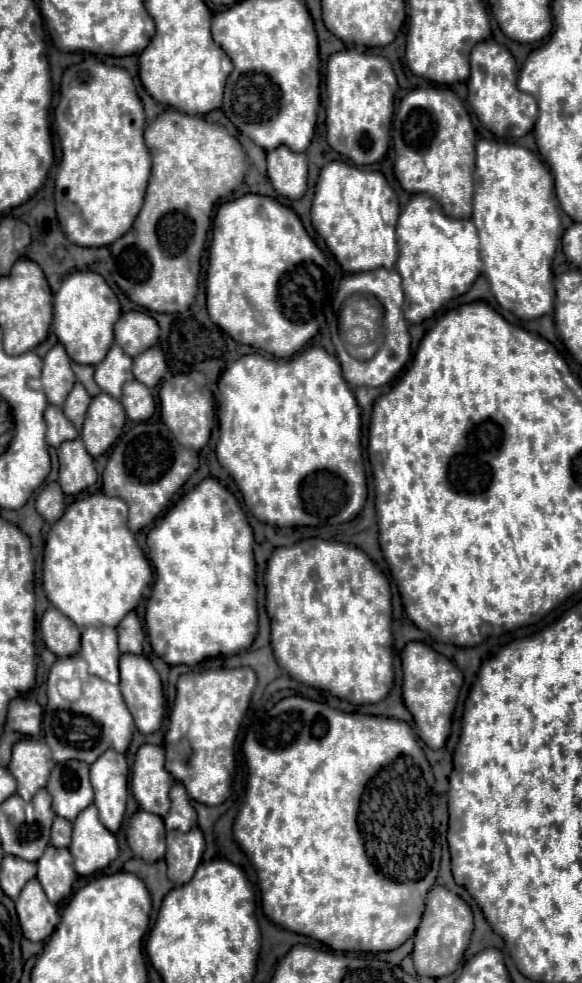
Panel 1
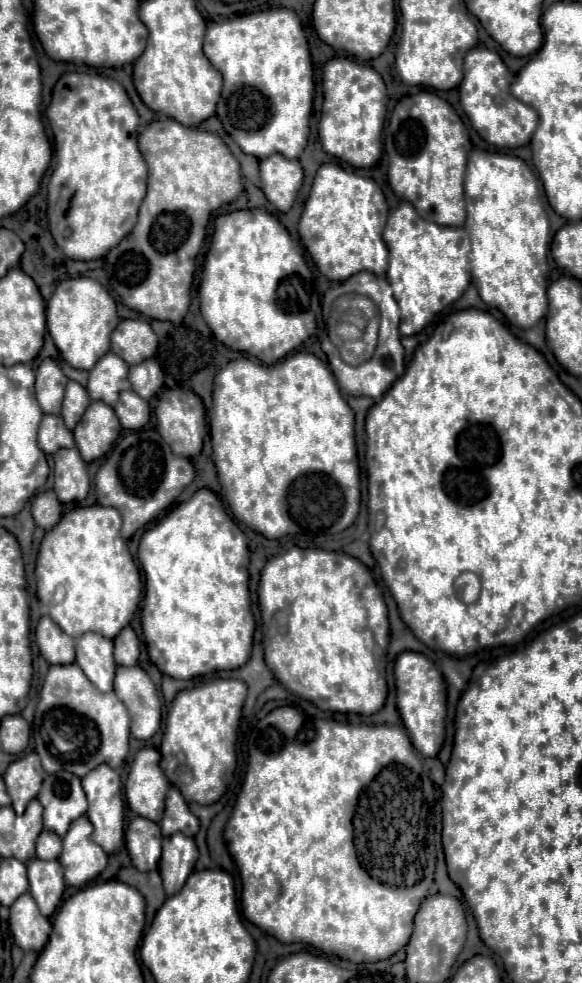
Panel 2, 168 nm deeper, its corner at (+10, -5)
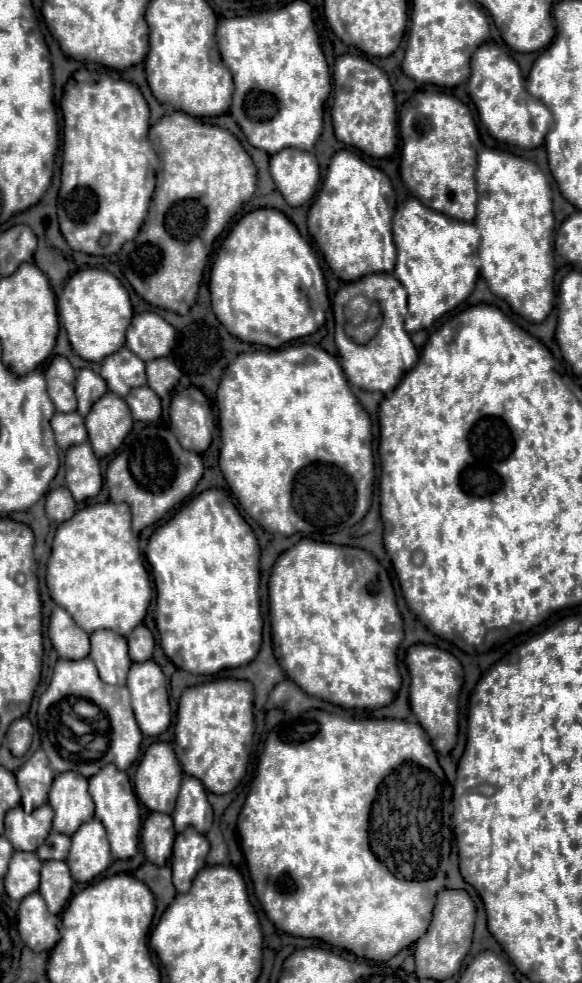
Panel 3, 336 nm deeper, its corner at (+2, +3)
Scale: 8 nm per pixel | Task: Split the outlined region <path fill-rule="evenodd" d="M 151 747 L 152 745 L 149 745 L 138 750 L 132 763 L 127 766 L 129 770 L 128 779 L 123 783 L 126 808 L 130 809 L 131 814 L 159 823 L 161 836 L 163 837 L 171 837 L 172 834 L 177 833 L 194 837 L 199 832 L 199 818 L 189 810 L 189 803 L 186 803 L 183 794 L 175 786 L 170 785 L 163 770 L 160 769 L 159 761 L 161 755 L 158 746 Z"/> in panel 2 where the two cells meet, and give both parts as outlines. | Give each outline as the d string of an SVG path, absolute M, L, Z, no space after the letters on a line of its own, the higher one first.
M149 745L138 750L132 763L127 766L129 773L127 774L128 779L123 783L123 793L126 808L130 809L131 814L160 823L165 810L165 796L171 785L163 770L160 769L161 755L158 746L151 747L152 745Z
M171 786L166 793L165 810L159 826L163 837L171 837L177 833L194 837L199 832L199 818L189 810L189 803L186 803L183 794L175 786Z

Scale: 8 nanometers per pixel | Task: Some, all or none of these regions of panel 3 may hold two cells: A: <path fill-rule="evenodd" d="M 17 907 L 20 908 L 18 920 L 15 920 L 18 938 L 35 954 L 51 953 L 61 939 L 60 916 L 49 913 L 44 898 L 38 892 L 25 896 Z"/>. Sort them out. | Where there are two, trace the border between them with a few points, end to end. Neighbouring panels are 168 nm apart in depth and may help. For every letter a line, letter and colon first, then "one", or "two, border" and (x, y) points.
A: one

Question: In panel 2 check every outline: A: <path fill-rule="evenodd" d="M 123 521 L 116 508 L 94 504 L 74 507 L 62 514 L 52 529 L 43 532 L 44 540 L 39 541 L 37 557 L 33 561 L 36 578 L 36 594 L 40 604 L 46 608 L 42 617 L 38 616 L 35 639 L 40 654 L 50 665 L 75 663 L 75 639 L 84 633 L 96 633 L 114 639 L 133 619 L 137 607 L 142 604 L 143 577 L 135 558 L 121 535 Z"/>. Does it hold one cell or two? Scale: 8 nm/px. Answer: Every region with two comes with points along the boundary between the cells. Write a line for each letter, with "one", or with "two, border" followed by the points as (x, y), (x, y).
A: two, border (45, 612), (64, 632), (74, 639)

